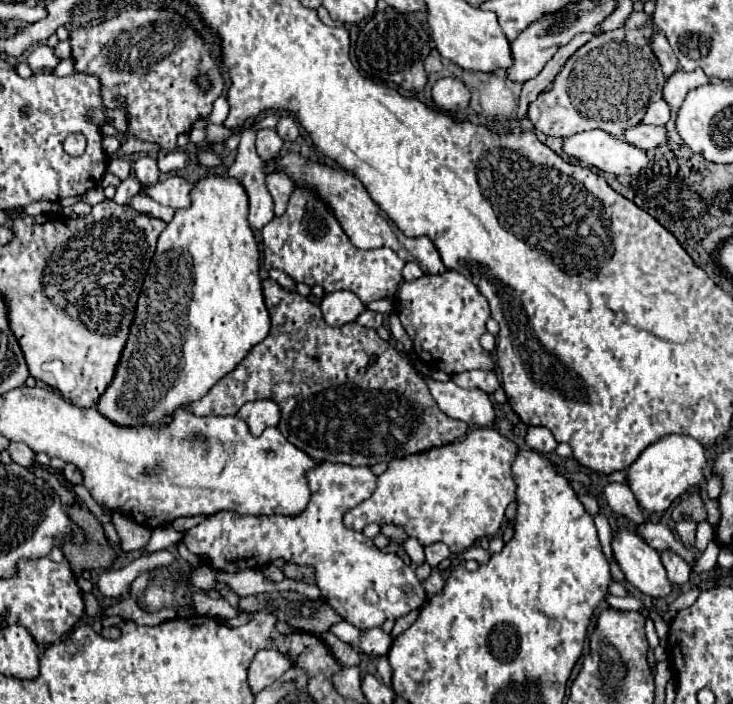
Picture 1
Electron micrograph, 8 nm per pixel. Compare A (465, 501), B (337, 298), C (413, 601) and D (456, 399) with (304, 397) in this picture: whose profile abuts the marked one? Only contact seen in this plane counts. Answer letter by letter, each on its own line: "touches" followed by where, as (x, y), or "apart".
A: touches (429, 449)
B: touches (331, 325)
C: touches (344, 463)
D: touches (438, 406)

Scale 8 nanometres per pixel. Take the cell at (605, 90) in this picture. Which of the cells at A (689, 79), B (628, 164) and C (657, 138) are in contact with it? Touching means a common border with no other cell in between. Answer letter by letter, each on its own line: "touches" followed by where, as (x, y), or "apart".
A: touches (662, 88)
B: touches (593, 129)
C: touches (628, 128)

